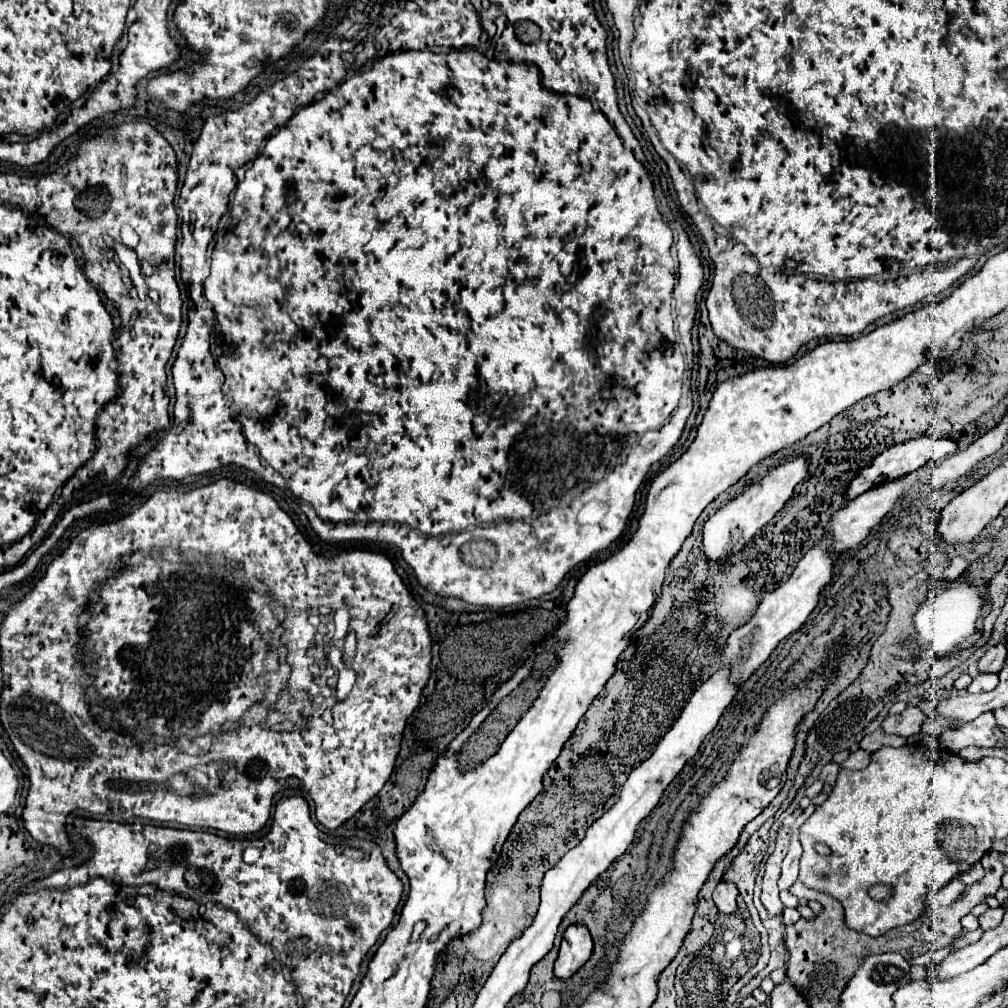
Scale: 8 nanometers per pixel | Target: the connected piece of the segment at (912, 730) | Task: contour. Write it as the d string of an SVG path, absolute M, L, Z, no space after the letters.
M909 706L897 716L887 716L881 726L887 734L899 734L903 738L909 738L921 732L925 722L927 722L927 714L919 706Z

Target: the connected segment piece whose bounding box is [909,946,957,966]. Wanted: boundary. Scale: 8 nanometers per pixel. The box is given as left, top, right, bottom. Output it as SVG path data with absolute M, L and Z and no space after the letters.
M947 946L947 948L941 948L941 950L935 950L935 952L927 952L927 954L923 954L923 956L917 956L917 958L913 958L913 960L909 960L911 964L927 964L927 966L933 966L933 964L939 964L943 958L947 958L951 952L955 952L957 948L951 948L951 946Z

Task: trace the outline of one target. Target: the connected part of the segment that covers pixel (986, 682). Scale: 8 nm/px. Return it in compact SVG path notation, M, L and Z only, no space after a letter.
M979 674L973 682L971 682L971 686L967 688L971 694L975 694L975 692L989 692L997 687L999 683L999 678L997 674Z

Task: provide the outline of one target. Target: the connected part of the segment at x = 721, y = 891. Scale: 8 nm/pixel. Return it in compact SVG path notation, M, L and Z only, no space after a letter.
M719 882L715 892L713 892L713 900L715 900L715 906L721 914L733 914L737 910L737 904L735 904L735 898L737 898L737 886L731 884L731 882Z

